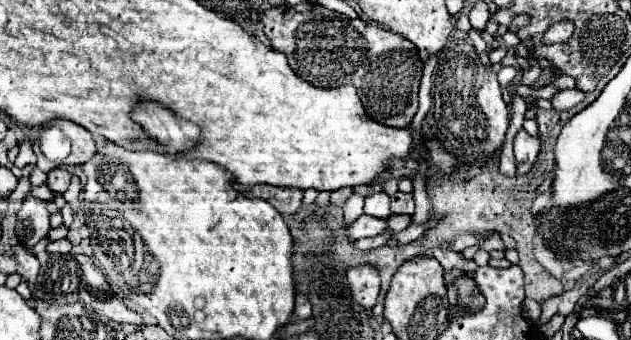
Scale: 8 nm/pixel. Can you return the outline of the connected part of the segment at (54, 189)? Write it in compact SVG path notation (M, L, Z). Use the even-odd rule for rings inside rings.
M55 169L55 173L49 173L49 191L51 193L57 193L57 195L63 195L67 189L69 189L69 183L71 183L71 173L67 169Z

